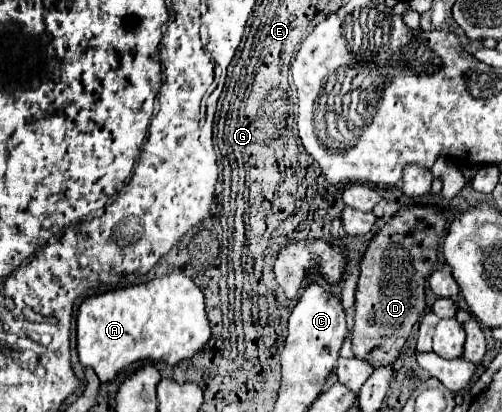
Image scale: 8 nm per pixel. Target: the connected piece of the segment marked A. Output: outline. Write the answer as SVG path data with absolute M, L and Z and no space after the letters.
M169 273L165 277L153 279L143 285L125 287L97 297L89 297L81 303L77 315L79 361L85 367L95 369L101 383L111 383L123 369L127 369L137 361L155 361L155 363L167 363L175 367L181 361L199 355L209 343L209 339L211 339L211 323L205 311L205 297L189 277L177 273Z

